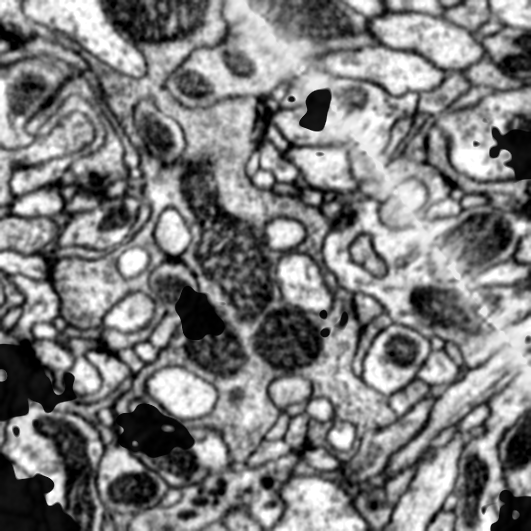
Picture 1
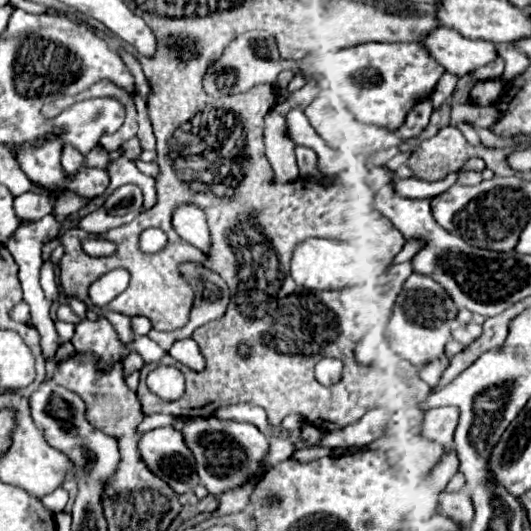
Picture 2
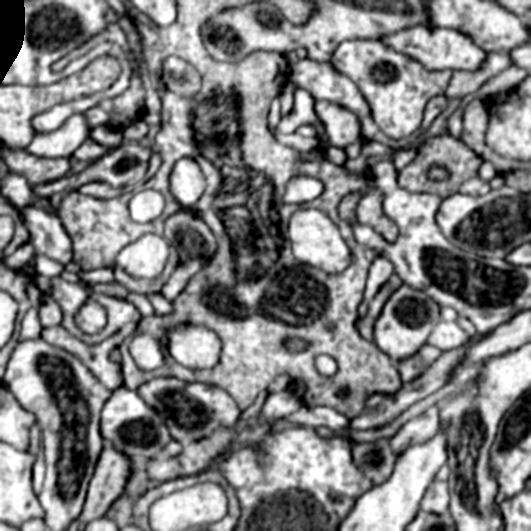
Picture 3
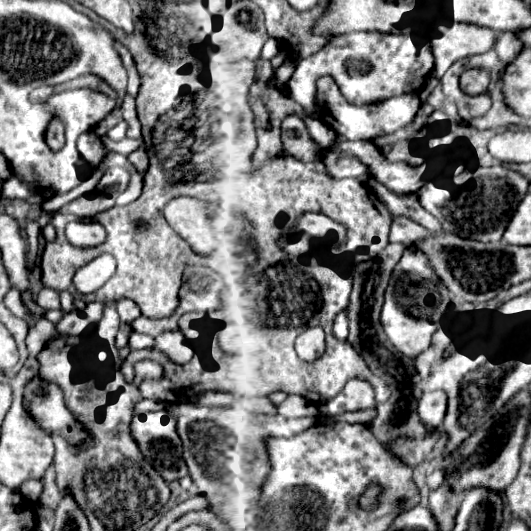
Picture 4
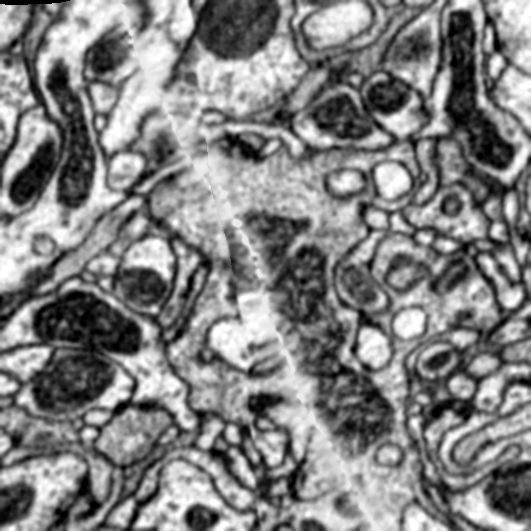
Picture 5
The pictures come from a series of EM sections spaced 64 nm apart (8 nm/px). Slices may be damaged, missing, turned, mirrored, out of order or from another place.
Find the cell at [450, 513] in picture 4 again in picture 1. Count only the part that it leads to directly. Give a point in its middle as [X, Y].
[441, 530]

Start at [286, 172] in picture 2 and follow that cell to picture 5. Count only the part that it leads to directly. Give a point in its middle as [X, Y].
[290, 417]

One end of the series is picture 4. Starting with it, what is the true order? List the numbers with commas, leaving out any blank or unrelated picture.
4, 2, 5, 3, 1

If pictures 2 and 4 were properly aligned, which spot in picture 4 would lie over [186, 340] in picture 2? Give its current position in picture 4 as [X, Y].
[170, 327]

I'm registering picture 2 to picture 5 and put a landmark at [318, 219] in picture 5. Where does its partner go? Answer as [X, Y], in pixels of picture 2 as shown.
[238, 347]

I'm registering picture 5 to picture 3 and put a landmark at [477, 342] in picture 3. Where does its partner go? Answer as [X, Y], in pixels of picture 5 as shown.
[79, 263]

